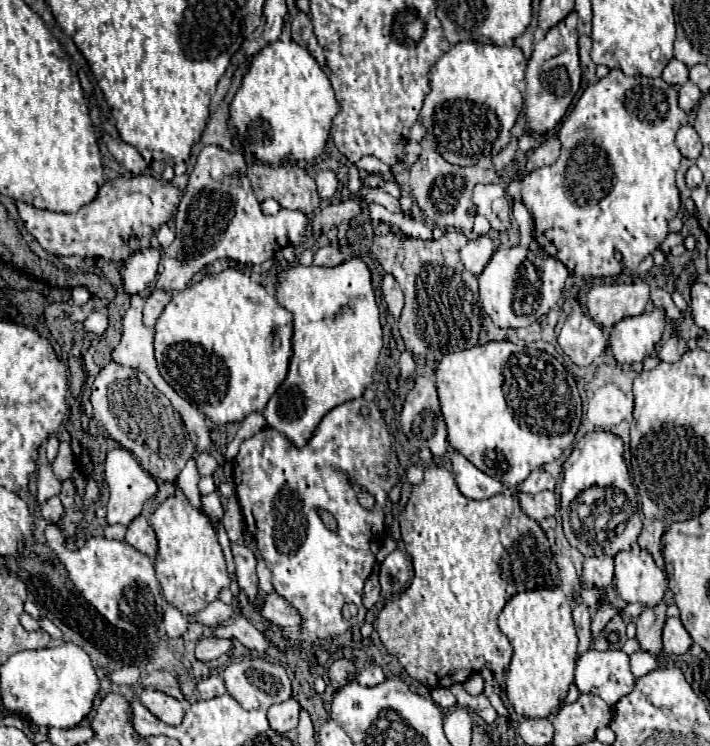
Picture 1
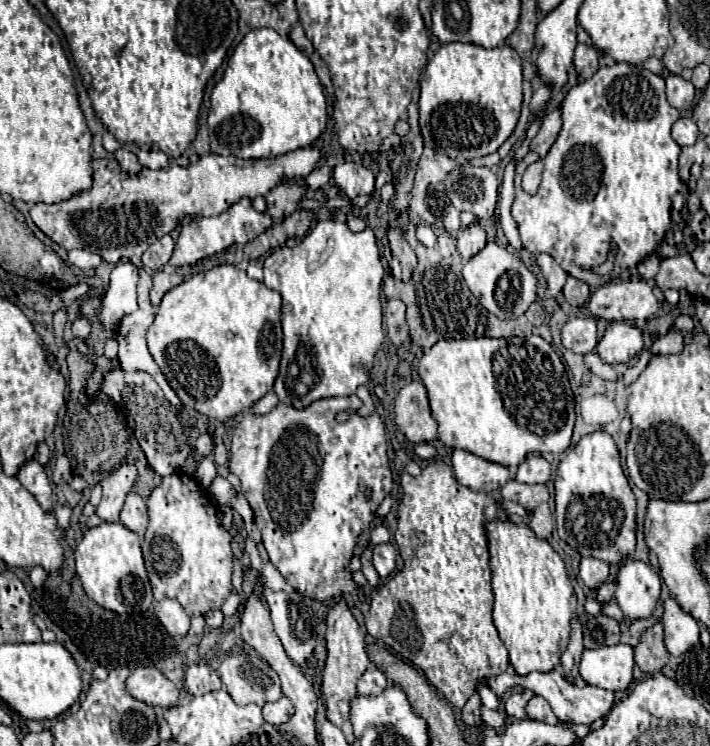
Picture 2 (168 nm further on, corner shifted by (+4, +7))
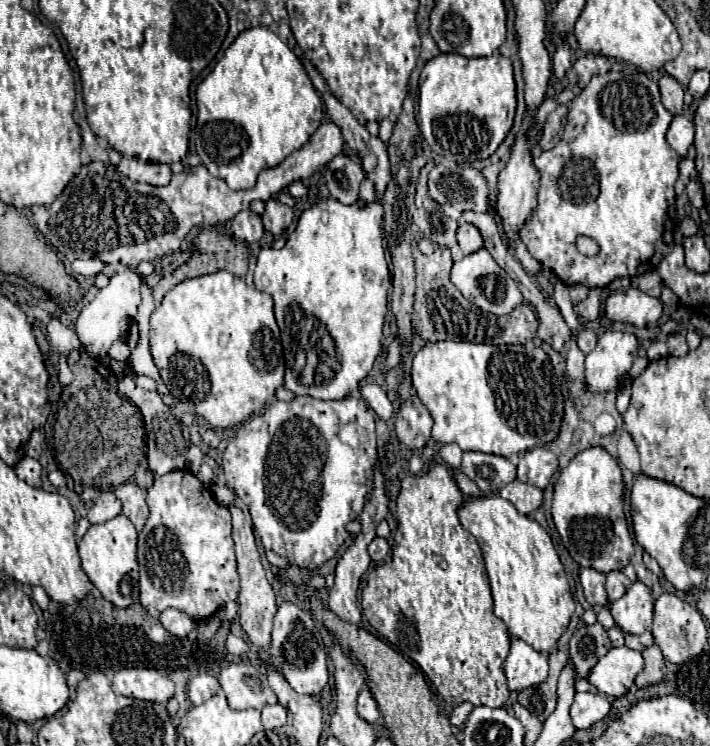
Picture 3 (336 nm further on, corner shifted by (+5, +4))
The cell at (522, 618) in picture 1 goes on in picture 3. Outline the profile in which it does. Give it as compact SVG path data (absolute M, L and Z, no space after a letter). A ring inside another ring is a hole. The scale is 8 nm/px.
M498 494L482 500L466 498L458 514L462 526L482 548L492 586L494 614L506 624L510 638L520 638L538 652L556 650L556 642L566 632L576 604L564 566L546 530Z

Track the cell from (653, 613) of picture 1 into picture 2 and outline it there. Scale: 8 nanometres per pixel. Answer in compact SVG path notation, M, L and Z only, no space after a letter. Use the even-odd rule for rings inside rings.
M661 623L645 631L641 643L635 647L635 665L645 673L659 673L669 661L669 653L663 645L663 627Z

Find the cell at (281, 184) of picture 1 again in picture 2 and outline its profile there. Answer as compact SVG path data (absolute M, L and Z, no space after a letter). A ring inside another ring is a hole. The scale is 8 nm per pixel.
M303 185L273 187L273 191L269 191L269 195L265 197L267 213L273 219L285 219L287 215L291 215L299 207L299 201L301 201L303 193L305 193Z

